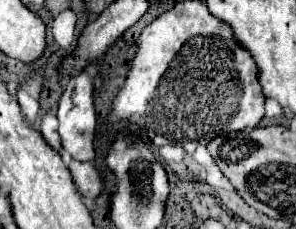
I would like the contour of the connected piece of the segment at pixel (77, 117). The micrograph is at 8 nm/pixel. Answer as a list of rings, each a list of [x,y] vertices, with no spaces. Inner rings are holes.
[[[86,69],[74,71],[74,77],[70,77],[60,105],[58,105],[58,133],[62,137],[62,145],[66,153],[76,161],[92,161],[94,159],[94,129],[96,129],[96,113],[94,113],[94,79]]]

